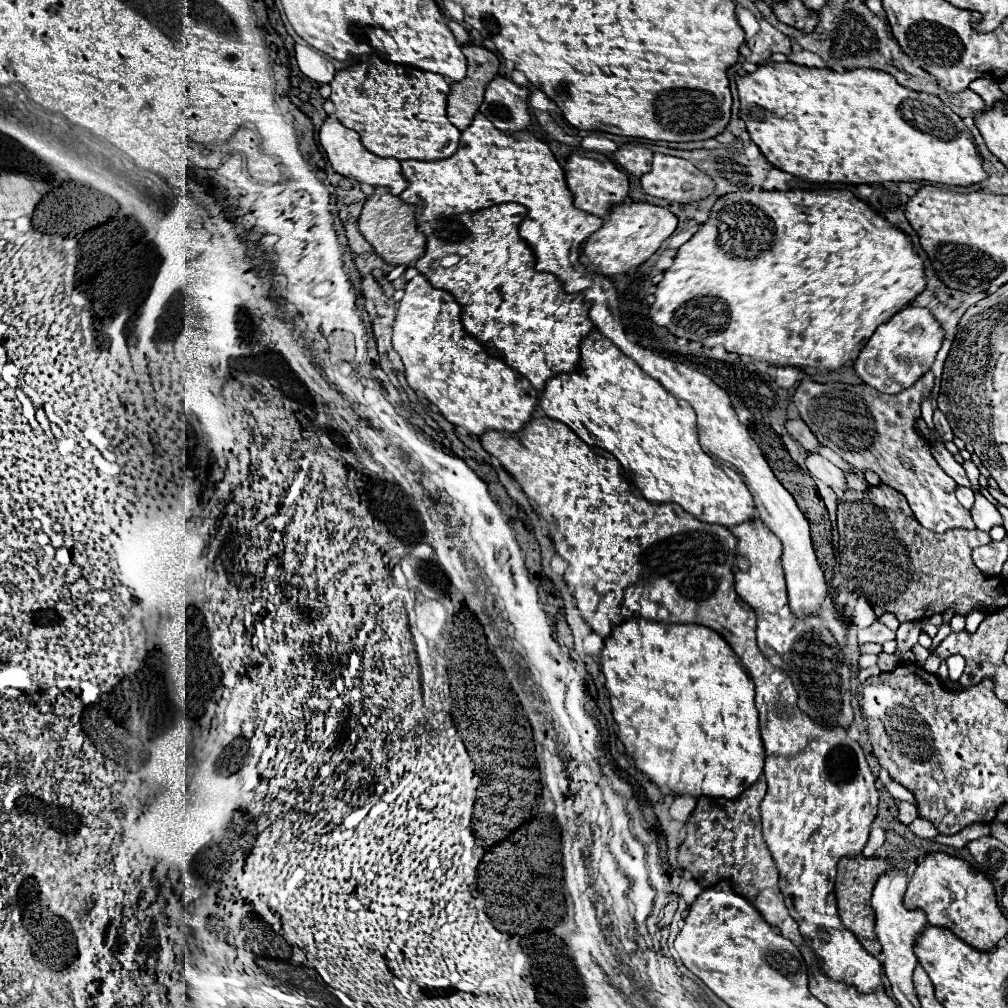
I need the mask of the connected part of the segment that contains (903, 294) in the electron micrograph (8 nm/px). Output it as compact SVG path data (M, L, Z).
M812 188L812 190L738 190L720 196L710 216L704 224L700 224L698 232L678 248L674 264L664 272L662 282L656 286L654 304L650 306L650 318L654 324L668 328L674 336L682 336L688 340L702 342L704 346L724 346L728 352L744 354L754 360L766 360L774 366L812 366L838 370L848 360L854 360L866 344L866 340L874 334L874 330L894 316L900 308L908 306L922 290L926 288L924 266L918 254L912 248L912 240L902 230L894 228L888 220L882 220L866 202L856 198L848 188Z

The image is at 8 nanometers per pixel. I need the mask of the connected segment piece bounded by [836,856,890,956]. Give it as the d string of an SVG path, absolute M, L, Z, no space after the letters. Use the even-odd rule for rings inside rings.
M852 856L852 858L842 858L838 862L838 876L836 876L836 900L838 900L838 912L842 924L854 932L854 936L860 940L866 952L872 956L880 954L880 942L874 934L874 910L870 906L872 898L872 888L882 872L890 868L886 858L864 858L864 856Z

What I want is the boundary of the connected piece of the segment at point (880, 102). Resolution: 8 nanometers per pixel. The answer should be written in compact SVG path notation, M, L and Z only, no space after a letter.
M766 62L746 76L736 76L736 86L740 94L740 118L752 142L770 164L808 182L880 184L884 180L924 180L930 184L968 186L988 178L982 170L982 156L962 118L938 96L906 90L892 74L882 70L856 68L840 74L830 68L808 68L794 62Z

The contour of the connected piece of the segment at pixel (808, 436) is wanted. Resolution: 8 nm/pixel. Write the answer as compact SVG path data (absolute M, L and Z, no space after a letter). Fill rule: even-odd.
M802 418L786 420L786 430L788 430L788 432L794 436L794 440L798 440L808 452L816 452L818 440L816 440L816 436L810 432L810 428L804 424Z

